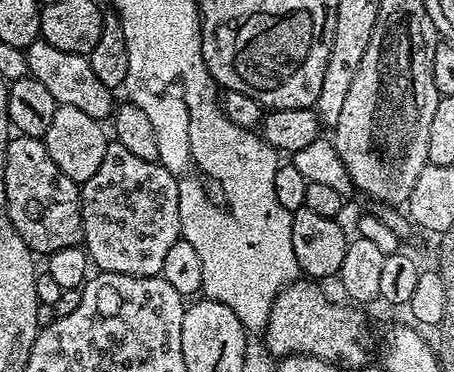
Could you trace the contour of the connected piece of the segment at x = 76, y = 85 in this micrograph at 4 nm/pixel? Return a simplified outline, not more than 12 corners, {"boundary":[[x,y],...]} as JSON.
{"boundary":[[43,39],[25,49],[28,75],[56,105],[106,121],[117,100],[91,61]]}

